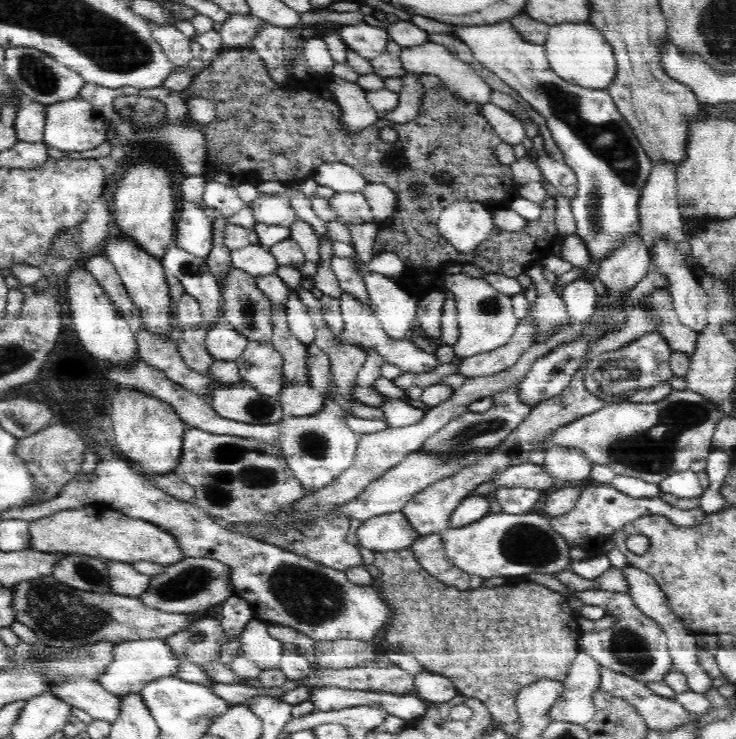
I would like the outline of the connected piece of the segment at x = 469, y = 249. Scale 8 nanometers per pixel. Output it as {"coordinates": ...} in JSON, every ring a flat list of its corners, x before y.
{"coordinates":[[455,202,440,216,437,228,452,246,462,254,473,257,475,248,492,234,492,211,480,202]]}

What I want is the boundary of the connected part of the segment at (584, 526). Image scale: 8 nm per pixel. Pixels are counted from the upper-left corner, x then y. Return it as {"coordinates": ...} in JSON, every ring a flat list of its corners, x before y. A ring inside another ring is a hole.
{"coordinates":[[601,483,598,486,586,487,580,493,579,499,576,501,576,506,570,512,562,516,556,516,555,519,549,519,549,523,553,531,563,536,567,540,567,543,572,546,572,540,574,538,588,540,588,538,600,538,600,536,610,536,610,534,614,535,620,528,646,515,665,516,674,524,683,526,684,528,702,524,706,520,706,513,700,507,682,510,676,505,670,505,662,501,659,497,634,498,620,492,610,483]]}

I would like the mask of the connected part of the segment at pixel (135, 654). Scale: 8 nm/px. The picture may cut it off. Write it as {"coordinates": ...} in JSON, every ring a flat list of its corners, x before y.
{"coordinates":[[164,639,134,640,126,643,118,643,113,648,113,661,107,666,104,674,97,680,111,694,118,695,128,692,138,692,147,687,156,679,163,679,164,676,174,676,180,668,182,661,176,657,174,649,166,645]]}

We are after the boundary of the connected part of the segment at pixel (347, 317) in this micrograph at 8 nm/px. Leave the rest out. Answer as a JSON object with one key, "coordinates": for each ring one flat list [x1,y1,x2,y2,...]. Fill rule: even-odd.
{"coordinates":[[342,292,338,299,343,318,343,328,339,334,334,336,338,343,360,344,366,349,374,350,384,360,385,364,396,365,404,373,433,371,440,364,435,354,421,350,408,337,402,338,402,340,390,338,389,334,384,332,380,321,373,312,372,306,359,302,359,300,345,292]]}

